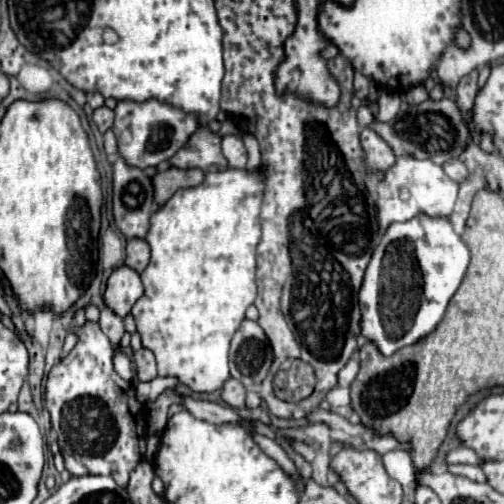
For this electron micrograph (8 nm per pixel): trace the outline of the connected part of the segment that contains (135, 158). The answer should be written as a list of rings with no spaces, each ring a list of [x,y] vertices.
[[[155,99],[145,101],[145,103],[119,101],[115,107],[113,133],[119,141],[117,143],[119,155],[127,161],[127,165],[139,167],[139,169],[155,167],[161,161],[173,157],[189,141],[191,133],[195,133],[197,127],[199,127],[199,123],[193,115],[187,115],[181,109],[159,103]]]

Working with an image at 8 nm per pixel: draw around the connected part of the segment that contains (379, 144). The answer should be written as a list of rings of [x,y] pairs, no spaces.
[[[369,127],[361,131],[361,147],[365,151],[365,161],[373,171],[387,171],[395,163],[391,147]]]

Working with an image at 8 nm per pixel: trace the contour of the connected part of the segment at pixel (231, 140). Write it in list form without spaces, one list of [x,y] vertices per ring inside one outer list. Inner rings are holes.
[[[225,135],[221,145],[223,145],[223,155],[225,155],[229,167],[231,167],[231,169],[245,169],[245,163],[247,163],[247,149],[245,149],[241,137]]]

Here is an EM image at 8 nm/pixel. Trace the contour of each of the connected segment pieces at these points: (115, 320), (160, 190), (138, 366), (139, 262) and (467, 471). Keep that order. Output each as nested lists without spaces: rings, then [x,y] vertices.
[[[107,307],[101,311],[101,319],[99,319],[99,325],[103,329],[103,333],[109,337],[109,341],[113,345],[117,345],[125,333],[123,329],[123,319],[121,317],[115,317],[115,313],[111,313]]]
[[[167,169],[165,173],[157,173],[153,177],[153,187],[155,187],[155,203],[159,207],[163,207],[179,189],[189,189],[189,187],[197,187],[203,181],[205,173],[199,169]]]
[[[139,349],[135,353],[135,379],[133,385],[141,381],[151,381],[157,377],[157,367],[155,367],[155,355],[149,349]]]
[[[129,239],[127,241],[127,259],[125,265],[137,273],[143,273],[149,265],[149,245],[143,239]]]
[[[455,465],[455,467],[451,467],[451,471],[455,475],[463,475],[467,479],[473,479],[473,481],[479,481],[479,483],[485,481],[485,475],[483,475],[483,471],[481,471],[479,465]]]

